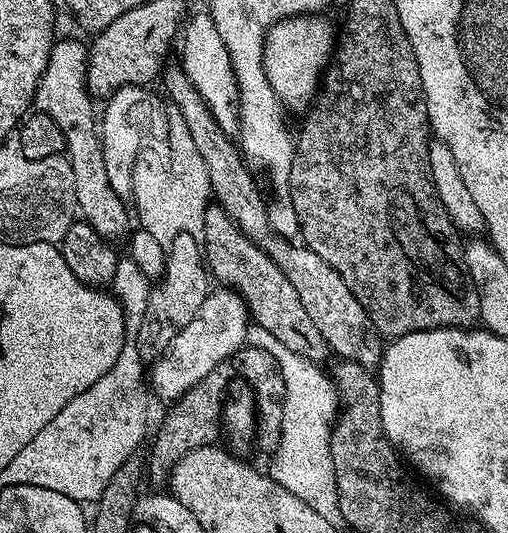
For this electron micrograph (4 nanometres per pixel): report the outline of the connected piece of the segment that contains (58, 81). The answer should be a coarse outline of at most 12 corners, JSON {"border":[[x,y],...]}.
{"border":[[51,46],[33,105],[61,127],[75,208],[110,241],[130,230],[87,91],[88,46]]}

